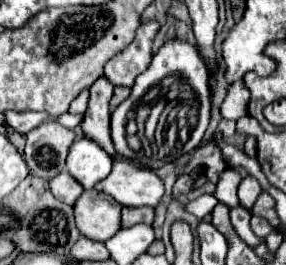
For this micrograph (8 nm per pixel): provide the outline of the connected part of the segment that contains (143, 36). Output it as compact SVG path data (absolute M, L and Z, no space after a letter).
M156 19L140 23L134 41L122 49L120 55L114 55L114 59L106 61L104 75L112 85L132 87L134 79L146 71L152 61L152 41L158 35L158 29L160 23Z

